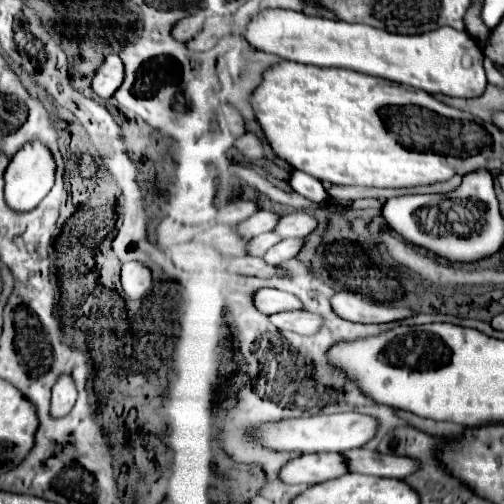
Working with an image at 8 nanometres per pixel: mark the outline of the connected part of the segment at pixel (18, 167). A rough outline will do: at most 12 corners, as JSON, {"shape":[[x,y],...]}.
{"shape":[[26,142],[6,168],[4,196],[34,210],[54,186],[56,162],[42,142]]}

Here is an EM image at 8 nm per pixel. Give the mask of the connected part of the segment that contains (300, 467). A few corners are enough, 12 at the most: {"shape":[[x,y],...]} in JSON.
{"shape":[[304,454],[288,462],[286,484],[318,484],[348,474],[342,454]]}

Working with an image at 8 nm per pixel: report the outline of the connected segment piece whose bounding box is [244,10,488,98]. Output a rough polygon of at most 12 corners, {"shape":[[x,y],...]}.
{"shape":[[292,10],[248,24],[254,48],[476,98],[482,50],[450,26],[402,36]]}

